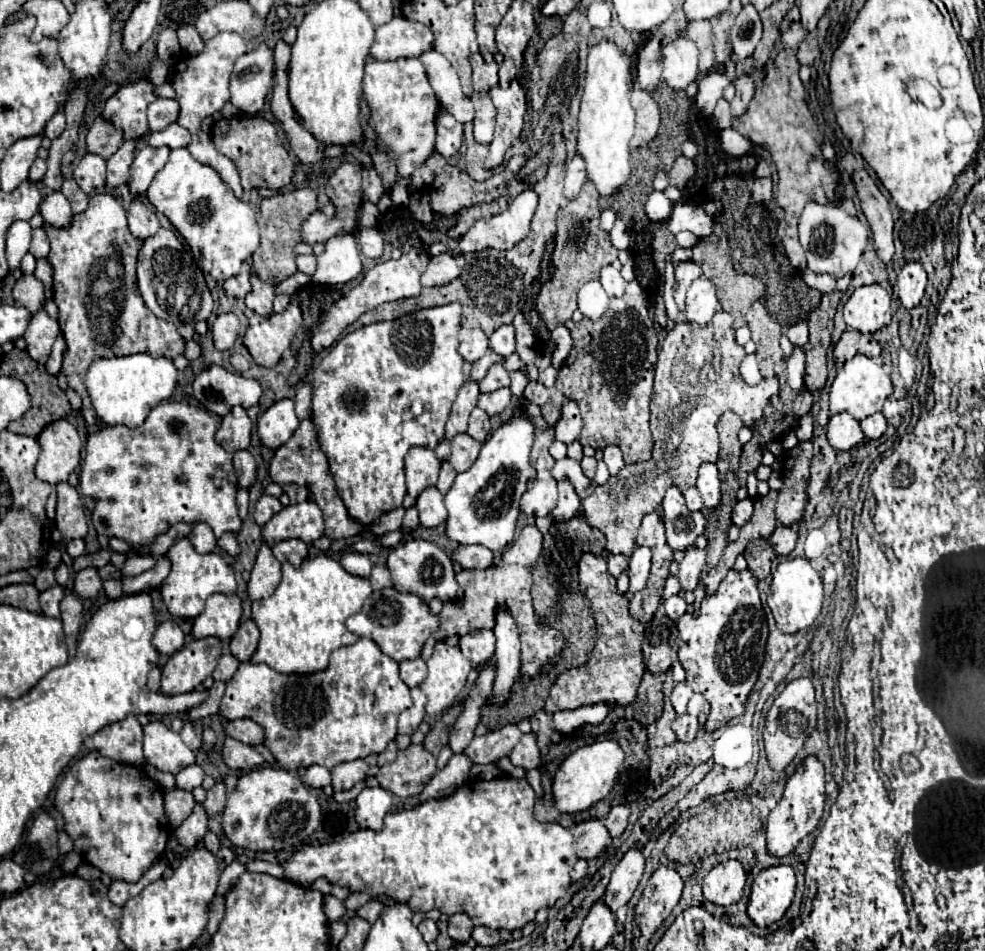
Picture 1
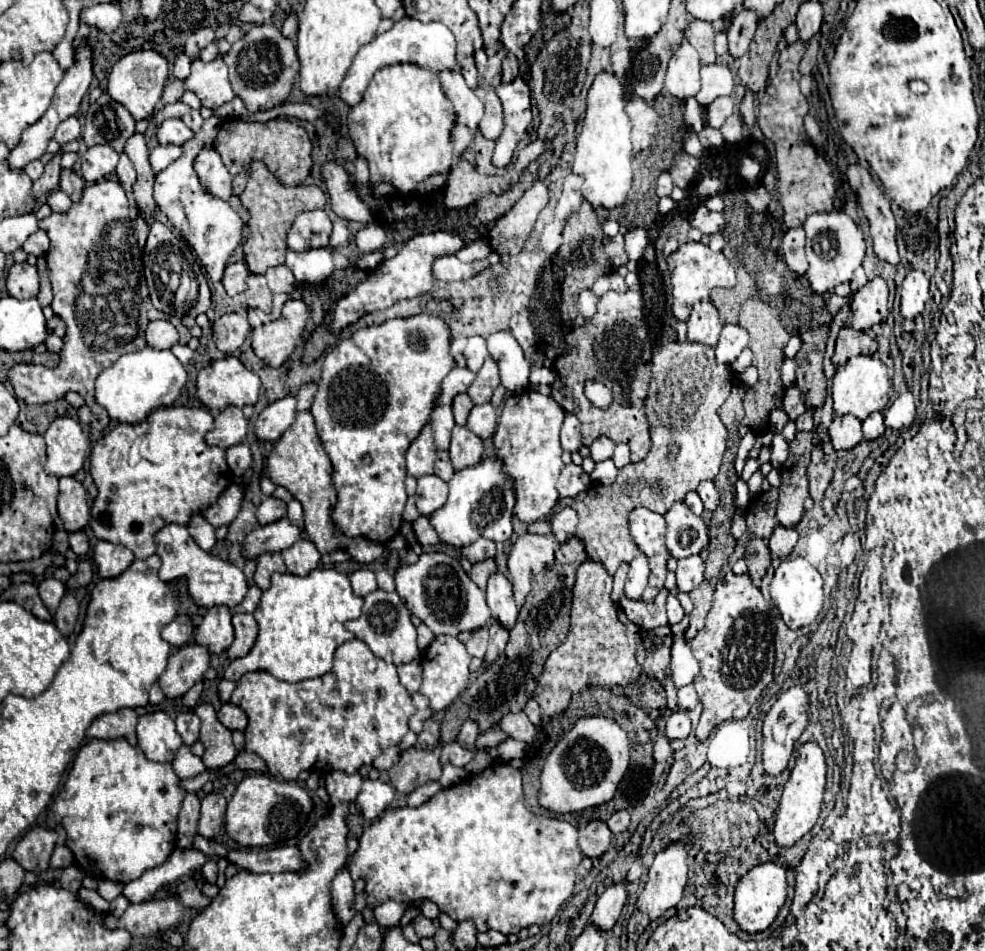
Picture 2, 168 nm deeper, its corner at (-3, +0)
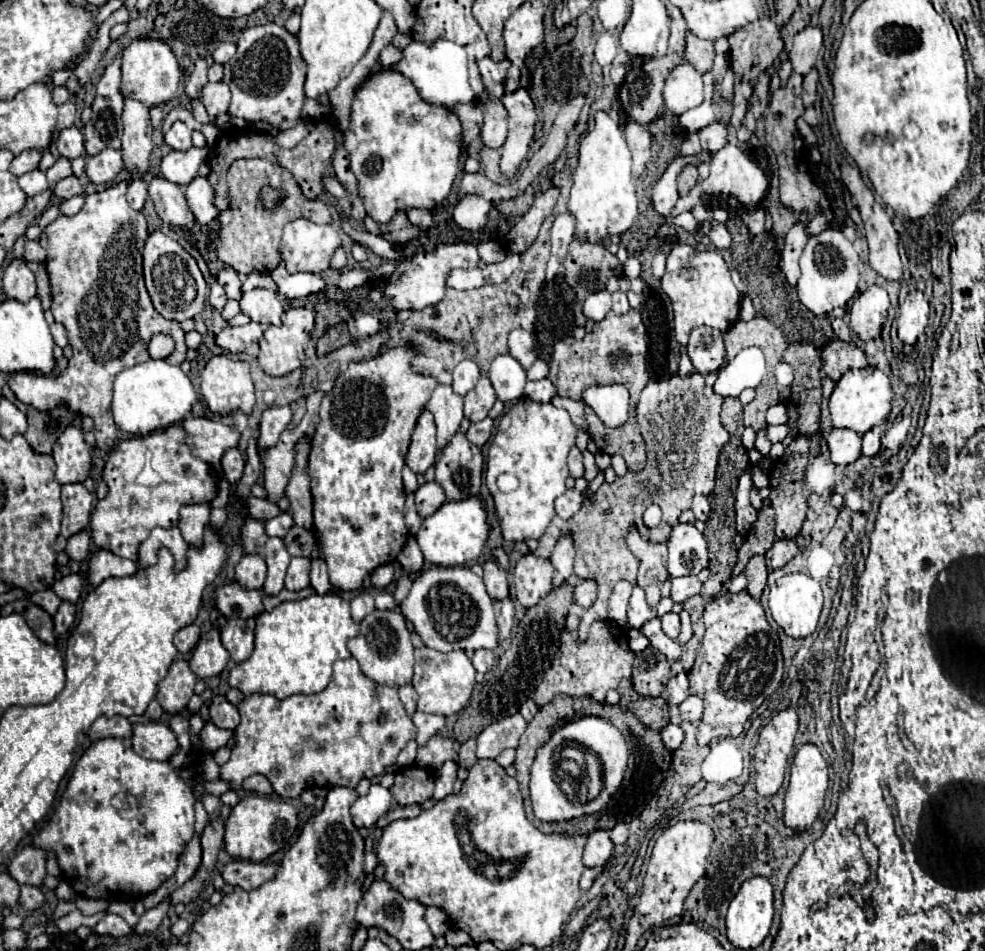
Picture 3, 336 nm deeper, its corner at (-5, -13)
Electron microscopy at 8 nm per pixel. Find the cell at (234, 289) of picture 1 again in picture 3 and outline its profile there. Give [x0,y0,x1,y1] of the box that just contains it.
[218,268,242,300]

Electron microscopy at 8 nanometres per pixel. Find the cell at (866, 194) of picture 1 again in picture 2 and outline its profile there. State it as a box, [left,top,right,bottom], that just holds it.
[846,163,898,265]

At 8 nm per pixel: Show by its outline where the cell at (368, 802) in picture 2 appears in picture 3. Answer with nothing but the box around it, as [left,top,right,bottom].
[350,784,392,828]

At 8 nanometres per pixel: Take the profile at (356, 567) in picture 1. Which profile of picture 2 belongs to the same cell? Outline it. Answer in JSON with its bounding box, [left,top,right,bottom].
[350,569,376,597]

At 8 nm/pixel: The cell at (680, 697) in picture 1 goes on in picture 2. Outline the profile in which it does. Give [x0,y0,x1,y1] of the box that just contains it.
[678,685,698,711]

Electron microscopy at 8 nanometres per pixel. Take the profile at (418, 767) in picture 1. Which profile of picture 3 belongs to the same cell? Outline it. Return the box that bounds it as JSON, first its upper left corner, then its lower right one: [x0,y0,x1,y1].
[390,766,434,804]

